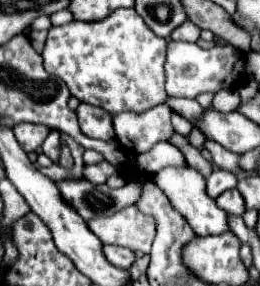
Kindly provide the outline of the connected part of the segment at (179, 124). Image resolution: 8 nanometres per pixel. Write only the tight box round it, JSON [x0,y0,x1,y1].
[171,113,193,135]

